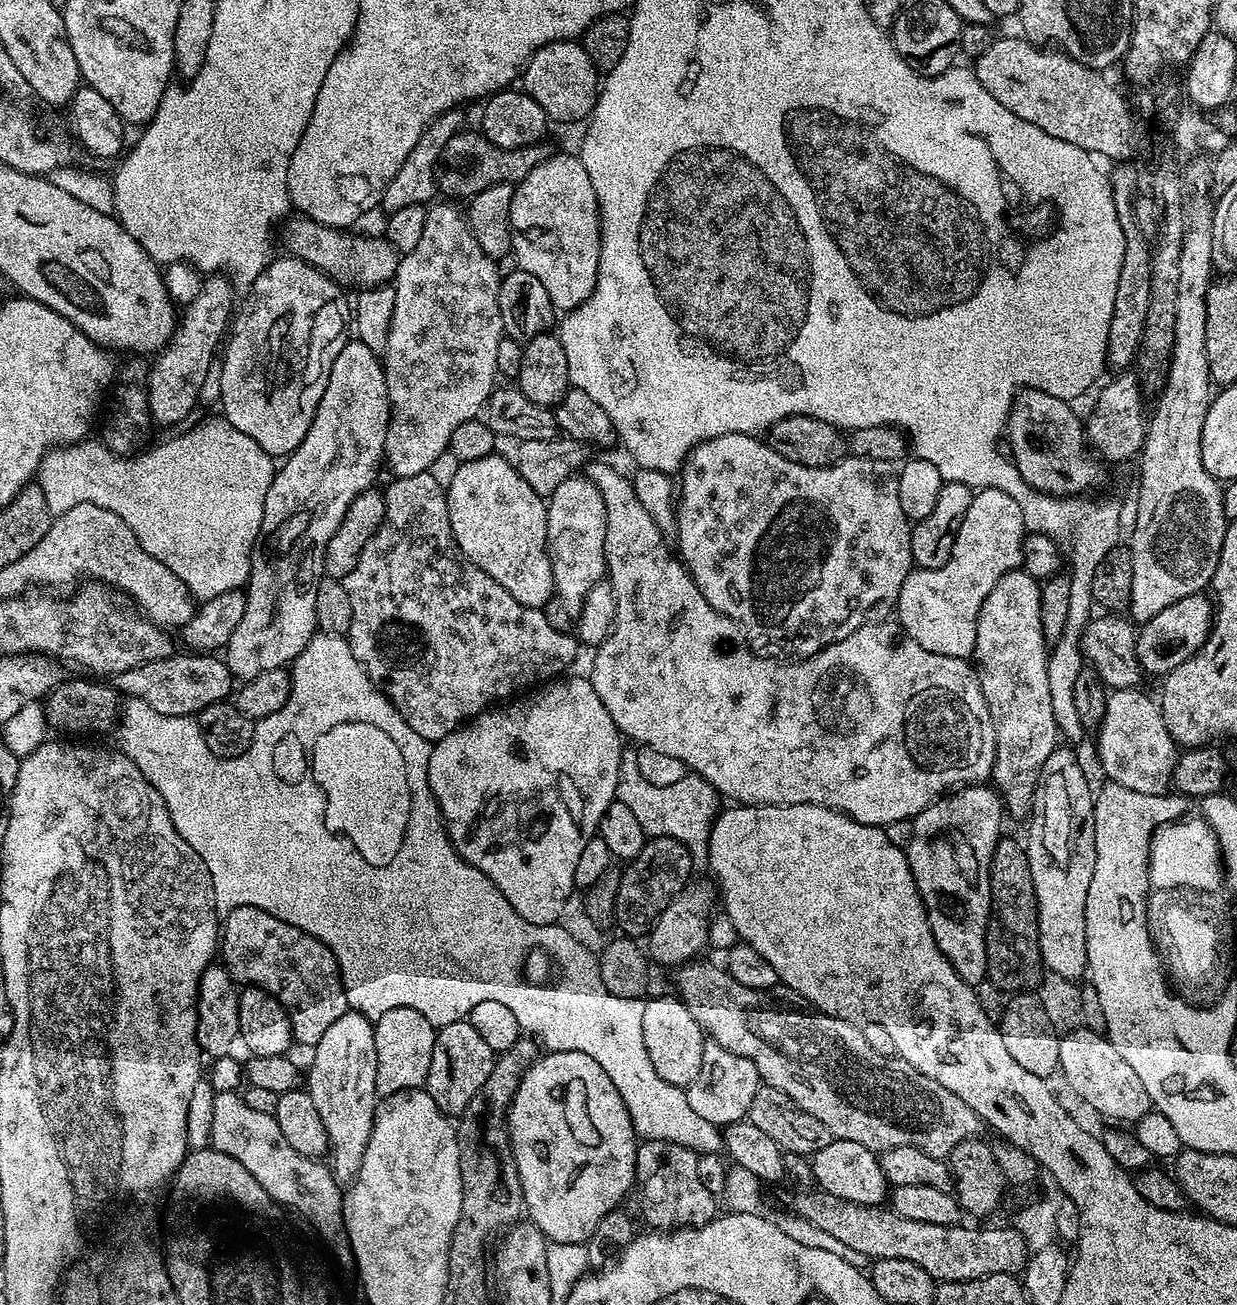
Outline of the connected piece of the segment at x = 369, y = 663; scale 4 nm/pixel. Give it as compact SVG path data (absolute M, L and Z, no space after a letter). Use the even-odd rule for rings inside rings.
M429 471L414 474L413 477L395 477L391 482L393 484L389 488L383 489L386 514L382 518L382 526L378 526L374 538L366 542L366 547L362 550L362 558L358 558L358 566L354 566L354 570L350 570L350 574L346 574L343 578L346 594L350 594L350 607L354 609L354 618L350 618L350 630L346 639L354 658L358 658L358 662L364 667L364 673L398 709L402 718L406 718L410 730L414 730L414 734L422 734L422 738L426 738L429 742L435 742L446 738L446 734L450 734L480 712L487 712L497 702L507 701L523 693L520 692L523 688L531 689L533 686L543 685L567 673L571 669L568 667L576 660L578 640L573 633L554 630L546 622L546 614L541 609L521 606L514 598L514 594L506 590L506 586L494 582L494 578L490 578L486 570L474 566L474 562L470 562L470 558L462 554L454 538L454 530L450 530L448 493L444 486L434 480Z

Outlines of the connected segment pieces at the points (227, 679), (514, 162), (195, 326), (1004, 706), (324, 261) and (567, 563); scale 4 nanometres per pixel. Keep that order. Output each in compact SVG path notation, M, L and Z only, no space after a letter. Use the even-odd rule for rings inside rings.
M173 654L161 660L146 660L142 666L134 666L134 670L111 677L110 683L117 692L143 700L158 714L176 716L195 717L206 706L227 701L233 695L234 677L219 655L184 655L188 656Z
M461 130L446 142L446 150L440 156L440 163L436 174L436 187L445 197L464 196L471 198L478 195L495 184L519 184L530 170L534 170L532 156L524 150L524 156L520 156L520 148L499 148L494 146L479 130Z
M208 274L203 277L196 297L183 305L176 331L169 338L167 346L155 353L153 360L156 361L148 368L148 413L157 425L176 424L195 410L200 400L200 391L208 380L212 359L215 356L217 359L218 349L234 319L236 296L237 289L233 288L229 277Z
M1017 570L1002 574L990 590L982 610L978 614L976 651L974 664L980 677L980 689L988 703L990 718L996 735L996 764L992 767L991 779L1000 793L1007 811L1016 816L1027 817L1032 810L1032 799L1042 770L1042 762L1058 747L1056 720L1058 713L1050 706L1050 678L1048 677L1048 653L1043 636L1042 619L1039 618L1041 581L1029 572Z
M292 214L283 221L284 249L287 255L315 266L342 286L354 284L356 288L381 287L391 281L399 264L399 253L382 236L360 236L345 229L328 227L314 222L303 214Z
M583 474L571 476L554 494L547 497L548 521L546 522L546 538L548 539L548 557L554 574L554 592L573 618L580 615L582 602L586 602L586 594L598 586L598 582L605 579L606 565L604 562L604 547L606 546L606 518L608 511L602 502L602 494L594 482L590 482Z

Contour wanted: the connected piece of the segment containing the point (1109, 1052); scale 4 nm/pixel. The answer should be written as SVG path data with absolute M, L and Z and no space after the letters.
M1080 1026L1075 1031L1060 1036L1058 1058L1058 1071L1066 1076L1079 1097L1090 1102L1105 1121L1121 1120L1121 1125L1132 1126L1153 1111L1152 1096L1146 1094L1146 1086L1139 1080L1135 1070L1122 1059L1122 1054L1114 1050L1107 1035Z

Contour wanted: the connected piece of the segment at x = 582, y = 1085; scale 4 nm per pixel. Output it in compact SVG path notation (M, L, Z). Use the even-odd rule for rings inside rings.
M551 1052L541 1055L526 1070L526 1074L520 1079L520 1085L508 1114L508 1136L512 1140L512 1153L518 1162L518 1174L524 1191L524 1206L526 1216L536 1229L551 1243L584 1244L589 1241L603 1218L612 1211L619 1209L627 1198L628 1191L633 1191L636 1184L636 1149L638 1137L634 1126L630 1122L630 1114L626 1110L626 1102L622 1102L622 1094L614 1090L614 1082L610 1082L610 1076L606 1074L590 1054L569 1054L567 1052Z

